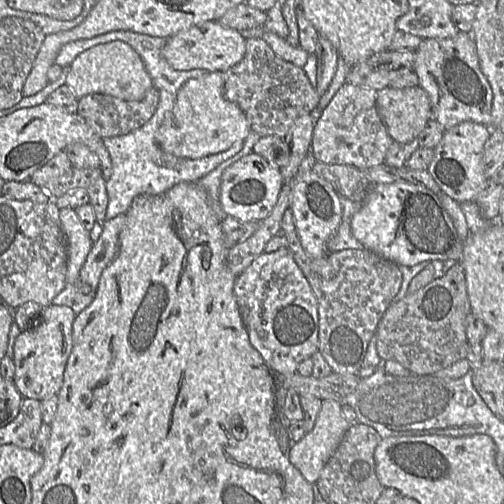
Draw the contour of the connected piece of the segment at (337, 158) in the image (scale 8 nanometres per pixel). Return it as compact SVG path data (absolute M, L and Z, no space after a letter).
M346 82L315 125L311 142L314 158L327 164L351 165L362 171L385 163L394 140L378 113L376 99L376 90Z

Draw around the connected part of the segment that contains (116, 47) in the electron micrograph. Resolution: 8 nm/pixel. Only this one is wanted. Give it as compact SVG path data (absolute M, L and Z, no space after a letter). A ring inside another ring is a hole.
M122 41L98 45L80 54L67 68L65 85L78 98L105 94L127 101L142 100L154 86L139 54Z

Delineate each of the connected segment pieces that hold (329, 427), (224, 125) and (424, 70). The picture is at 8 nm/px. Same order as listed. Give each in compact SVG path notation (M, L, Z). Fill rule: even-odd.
M322 400L313 429L302 439L292 443L289 450L290 462L309 483L317 481L350 425L343 417L341 403Z
M208 72L204 76L187 81L177 92L173 108L166 114L157 133L157 144L166 153L178 158L197 159L229 149L235 142L244 141L251 131L244 112L223 94L223 73Z
M458 32L454 37L445 39L423 39L416 51L413 70L418 76L419 87L423 88L430 98L436 121L445 130L451 129L464 121L491 126L493 93L489 82L480 69L475 41L471 33Z

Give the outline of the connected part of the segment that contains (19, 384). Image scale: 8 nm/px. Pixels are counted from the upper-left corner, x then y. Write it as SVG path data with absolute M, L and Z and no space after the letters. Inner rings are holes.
M51 304L44 307L38 315L33 329L21 331L16 338L13 347L15 366L13 383L23 398L41 401L58 395L73 348L72 330L76 315L70 307ZM39 319L41 322L35 327Z

